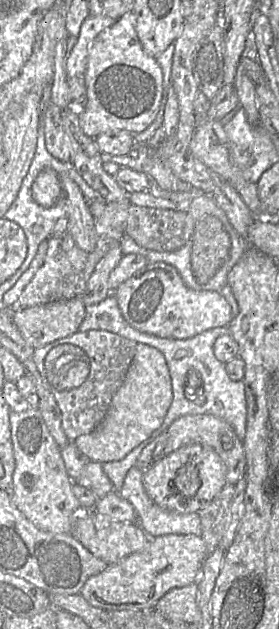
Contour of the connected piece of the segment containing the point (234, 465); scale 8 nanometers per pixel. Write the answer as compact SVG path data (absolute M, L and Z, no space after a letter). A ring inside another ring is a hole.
M210 414L184 415L174 420L166 429L166 433L168 439L162 457L184 445L200 443L211 447L225 464L227 484L234 485L240 479L246 478L246 457L243 443L226 421Z

